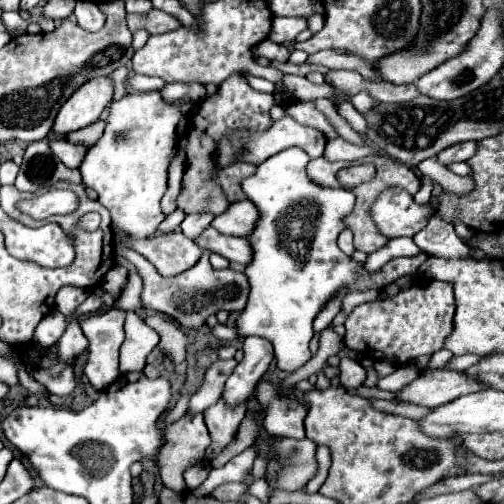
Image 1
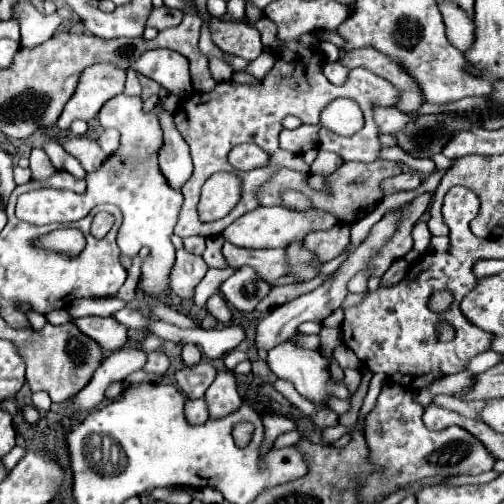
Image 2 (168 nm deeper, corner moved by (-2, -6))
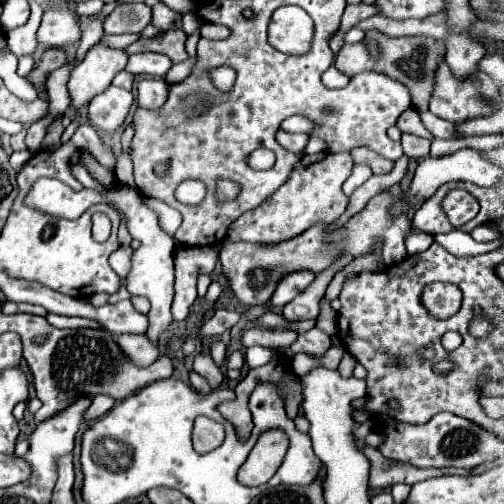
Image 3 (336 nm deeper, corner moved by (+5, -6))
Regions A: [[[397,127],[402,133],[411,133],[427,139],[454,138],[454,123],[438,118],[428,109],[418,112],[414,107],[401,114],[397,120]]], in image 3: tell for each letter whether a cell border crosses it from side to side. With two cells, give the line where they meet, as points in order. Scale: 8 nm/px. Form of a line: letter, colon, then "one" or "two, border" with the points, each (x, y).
A: two, border (418, 112), (417, 115), (423, 125), (433, 136)

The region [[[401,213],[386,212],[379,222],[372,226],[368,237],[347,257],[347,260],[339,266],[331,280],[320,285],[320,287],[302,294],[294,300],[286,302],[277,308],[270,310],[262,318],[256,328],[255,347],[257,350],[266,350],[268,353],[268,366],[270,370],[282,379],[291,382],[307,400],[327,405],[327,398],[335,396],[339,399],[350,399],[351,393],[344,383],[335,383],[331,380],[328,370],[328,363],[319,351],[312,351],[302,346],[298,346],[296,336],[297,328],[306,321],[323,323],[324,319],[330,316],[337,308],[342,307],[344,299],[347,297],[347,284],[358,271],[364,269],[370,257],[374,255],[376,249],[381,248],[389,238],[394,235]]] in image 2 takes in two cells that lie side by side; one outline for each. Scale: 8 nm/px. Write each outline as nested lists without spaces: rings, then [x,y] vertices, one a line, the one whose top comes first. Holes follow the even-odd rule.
[[[396,210],[394,212],[386,212],[379,222],[376,222],[372,226],[372,230],[369,232],[368,237],[347,257],[347,260],[339,266],[331,280],[320,285],[320,287],[302,294],[294,300],[286,302],[277,308],[270,310],[262,318],[256,328],[255,347],[257,350],[270,351],[274,346],[281,344],[289,337],[296,337],[298,334],[297,328],[306,321],[312,321],[317,323],[323,323],[324,319],[330,316],[337,308],[342,307],[344,299],[347,297],[349,291],[347,291],[347,284],[353,278],[358,271],[364,269],[369,261],[370,257],[374,255],[376,249],[381,248],[389,238],[394,235],[394,231],[397,228],[397,223],[401,213]]]
[[[289,337],[281,344],[274,346],[268,353],[268,366],[270,370],[282,379],[291,382],[299,392],[307,400],[327,405],[327,398],[335,396],[339,399],[350,399],[351,393],[344,383],[335,383],[331,380],[328,370],[328,363],[319,351],[312,351],[302,346],[298,346],[295,337]]]

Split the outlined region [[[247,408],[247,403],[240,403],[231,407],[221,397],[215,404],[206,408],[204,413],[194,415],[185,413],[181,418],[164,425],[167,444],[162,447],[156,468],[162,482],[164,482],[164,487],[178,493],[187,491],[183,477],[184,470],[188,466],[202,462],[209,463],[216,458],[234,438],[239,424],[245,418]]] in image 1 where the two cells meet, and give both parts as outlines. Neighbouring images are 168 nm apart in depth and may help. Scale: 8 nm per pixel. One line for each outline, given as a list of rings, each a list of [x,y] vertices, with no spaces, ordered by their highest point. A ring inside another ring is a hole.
[[[223,397],[218,398],[215,404],[206,408],[203,416],[211,443],[205,452],[204,462],[209,463],[216,458],[232,441],[236,431],[238,431],[239,424],[245,418],[247,408],[247,403],[240,403],[231,407],[223,400]]]
[[[185,413],[181,418],[164,425],[164,427],[167,444],[165,447],[162,447],[159,454],[156,471],[162,478],[164,487],[170,488],[170,490],[178,493],[187,491],[183,477],[184,470],[188,466],[194,466],[194,464],[204,462],[205,452],[211,443],[203,413],[196,413],[194,415]]]

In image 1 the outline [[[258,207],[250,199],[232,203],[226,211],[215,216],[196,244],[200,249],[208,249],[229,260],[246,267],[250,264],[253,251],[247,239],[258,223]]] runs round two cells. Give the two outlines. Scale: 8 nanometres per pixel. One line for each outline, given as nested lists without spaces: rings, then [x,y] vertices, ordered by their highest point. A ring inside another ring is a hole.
[[[250,199],[232,203],[226,211],[215,216],[210,227],[227,236],[248,237],[258,223],[258,207]]]
[[[214,227],[206,228],[195,241],[200,249],[211,250],[229,260],[230,263],[240,263],[246,267],[253,257],[251,242],[247,237],[220,234]]]

